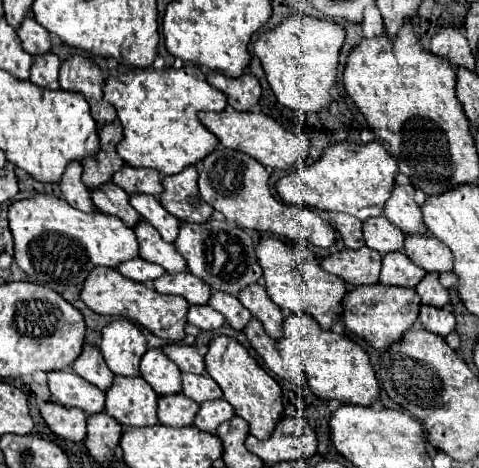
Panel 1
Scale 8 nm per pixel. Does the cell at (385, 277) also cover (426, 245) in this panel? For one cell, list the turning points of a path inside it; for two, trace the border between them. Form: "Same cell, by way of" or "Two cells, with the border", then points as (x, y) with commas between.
Two cells, with the border (403, 251), (406, 253), (407, 259), (411, 260), (411, 263), (423, 268), (423, 271), (427, 273)

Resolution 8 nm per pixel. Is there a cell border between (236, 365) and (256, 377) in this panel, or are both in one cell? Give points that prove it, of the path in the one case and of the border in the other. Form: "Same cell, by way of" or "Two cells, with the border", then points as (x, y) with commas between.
Same cell, by way of (253, 379)

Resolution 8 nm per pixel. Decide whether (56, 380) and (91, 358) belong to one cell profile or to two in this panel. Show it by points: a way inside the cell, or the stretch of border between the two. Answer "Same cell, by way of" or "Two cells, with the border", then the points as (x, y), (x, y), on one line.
Two cells, with the border (71, 370), (86, 380), (87, 383), (105, 393)

